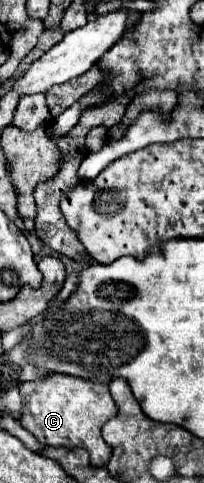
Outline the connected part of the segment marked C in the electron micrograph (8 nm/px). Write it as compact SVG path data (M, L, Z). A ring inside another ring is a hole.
M48 374L42 380L24 382L20 386L22 412L20 424L36 436L44 446L66 446L86 448L94 466L106 466L110 460L110 446L102 438L102 426L118 414L118 408L108 392L106 384L94 384L76 376Z

